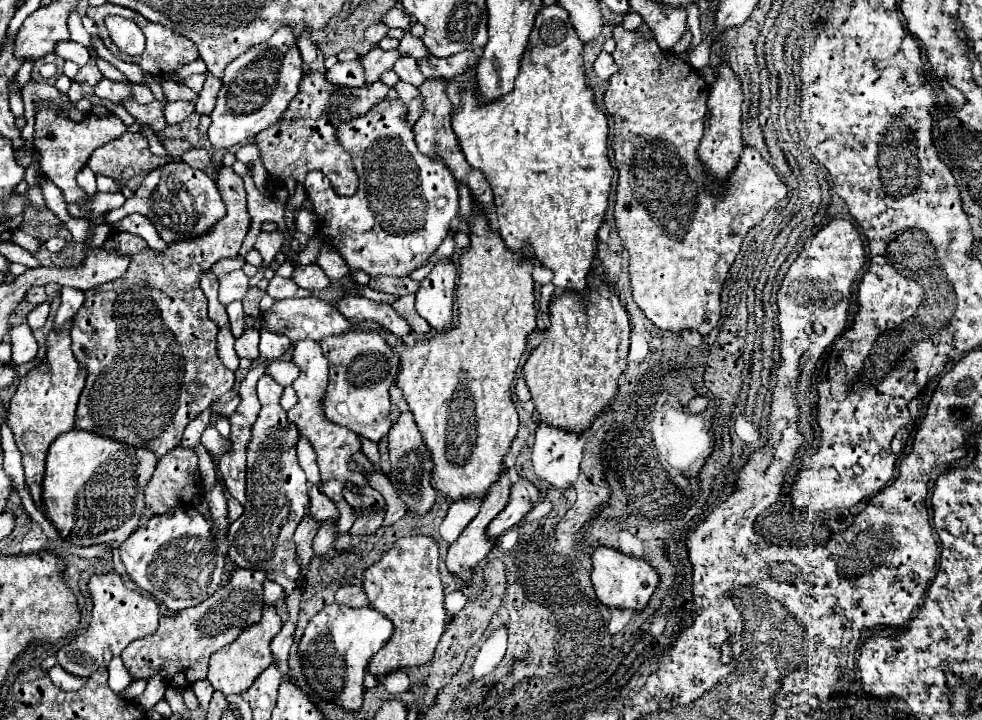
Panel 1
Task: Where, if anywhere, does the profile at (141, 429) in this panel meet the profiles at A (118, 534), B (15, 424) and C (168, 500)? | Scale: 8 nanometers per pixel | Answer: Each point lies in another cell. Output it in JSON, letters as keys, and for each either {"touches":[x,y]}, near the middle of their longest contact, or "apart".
{"A":{"touches":[120,440]},"B":{"touches":[81,369]},"C":{"touches":[169,449]}}

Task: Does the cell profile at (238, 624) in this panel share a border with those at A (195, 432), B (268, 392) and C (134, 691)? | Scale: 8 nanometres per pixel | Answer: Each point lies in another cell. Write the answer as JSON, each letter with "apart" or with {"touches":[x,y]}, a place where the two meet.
{"A":"apart","B":{"touches":[254,569]},"C":{"touches":[141,679]}}

